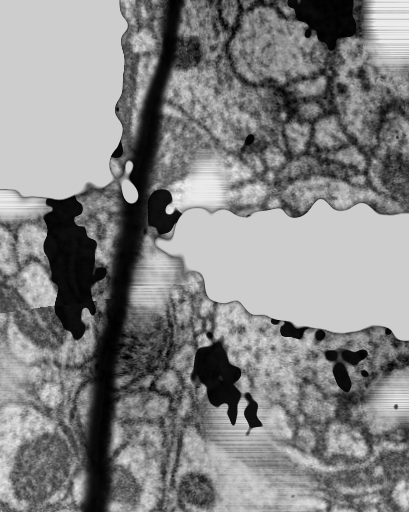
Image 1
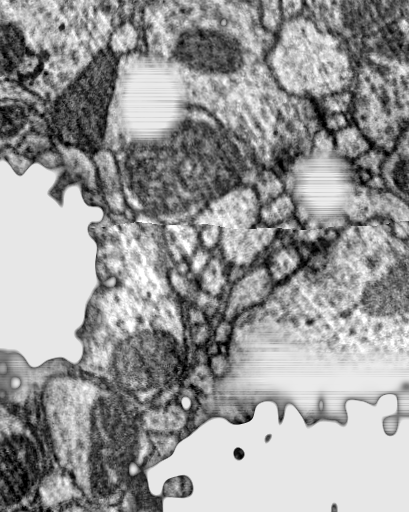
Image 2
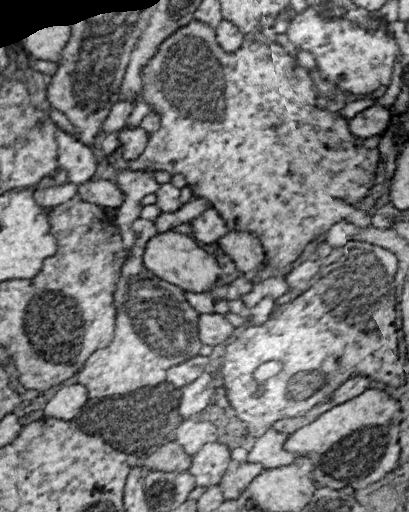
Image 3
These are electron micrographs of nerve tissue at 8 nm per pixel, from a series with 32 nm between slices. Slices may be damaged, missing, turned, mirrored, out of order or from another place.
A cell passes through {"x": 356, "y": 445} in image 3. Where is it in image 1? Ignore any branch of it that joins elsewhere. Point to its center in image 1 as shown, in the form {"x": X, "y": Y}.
{"x": 36, "y": 335}

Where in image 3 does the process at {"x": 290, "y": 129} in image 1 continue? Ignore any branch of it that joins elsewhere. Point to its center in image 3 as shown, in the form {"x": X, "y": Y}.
{"x": 107, "y": 194}

